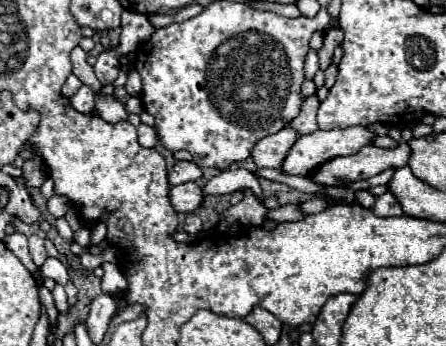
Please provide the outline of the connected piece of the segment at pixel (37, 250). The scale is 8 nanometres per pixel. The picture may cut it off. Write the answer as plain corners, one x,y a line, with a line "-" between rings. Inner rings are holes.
29,236
29,254
31,258
33,258
33,262
35,262
35,266
37,266
37,272
35,272
35,280
39,282
43,276
41,276
41,266
43,266
43,262
49,258
49,254
47,254
47,250
45,250
45,246
43,246
43,238
39,238
39,236

